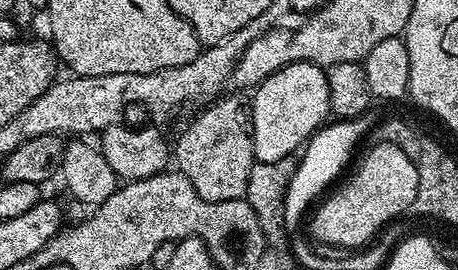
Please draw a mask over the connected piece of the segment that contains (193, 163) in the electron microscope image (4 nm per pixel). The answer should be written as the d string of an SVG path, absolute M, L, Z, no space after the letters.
M226 93L206 105L202 109L206 110L178 136L177 146L175 142L176 169L191 180L191 188L208 202L244 198L255 161L251 106L246 95L241 95L244 93L233 93L237 94Z

